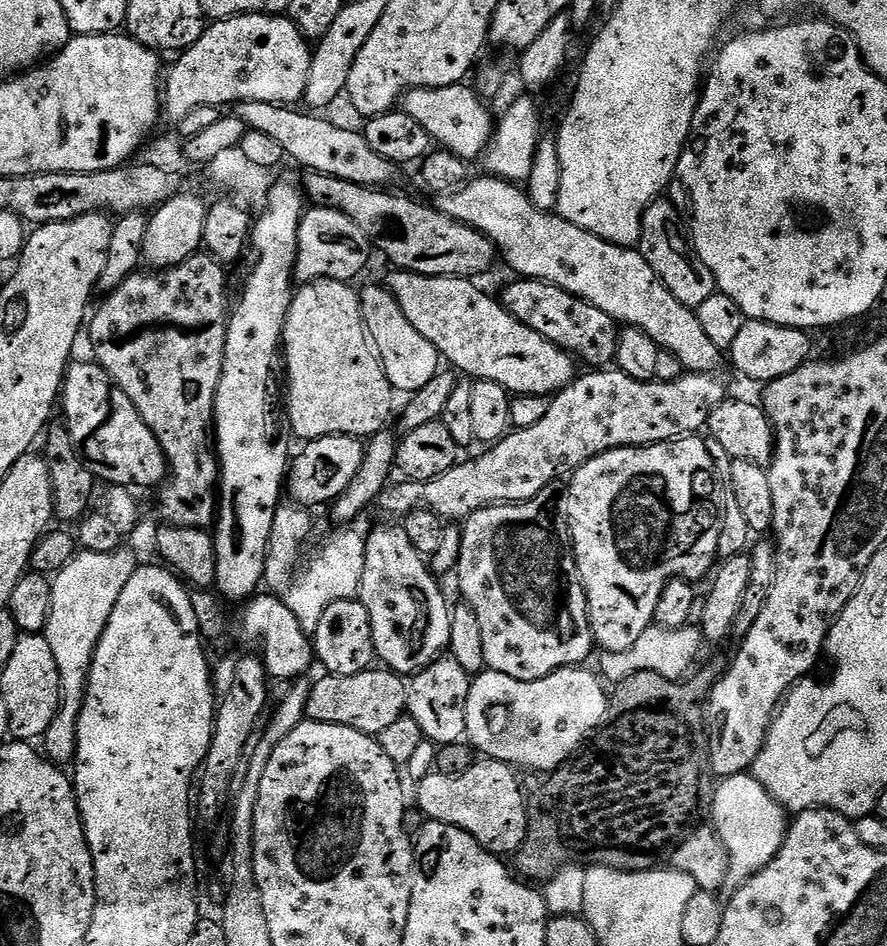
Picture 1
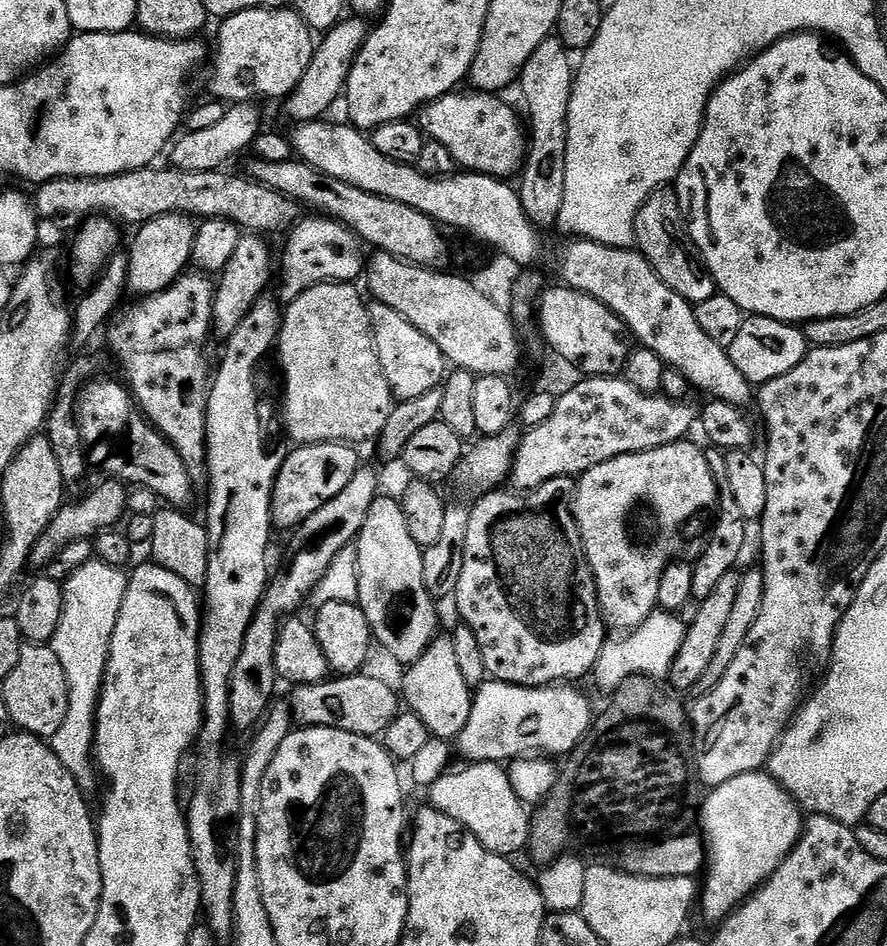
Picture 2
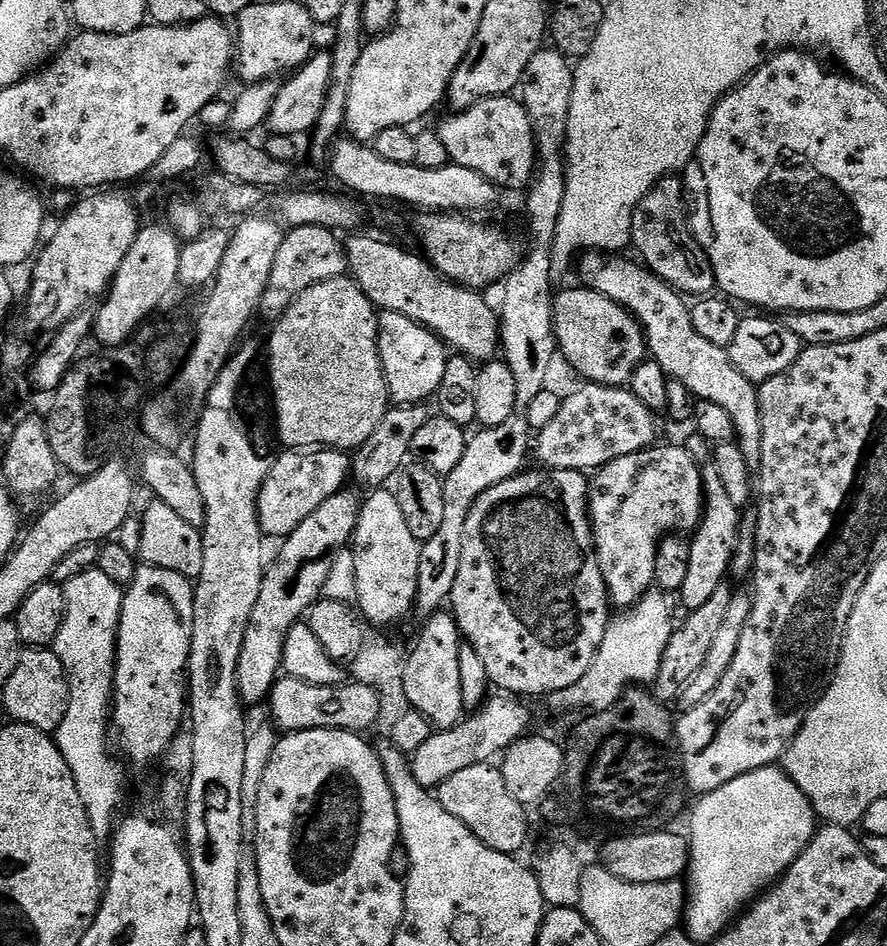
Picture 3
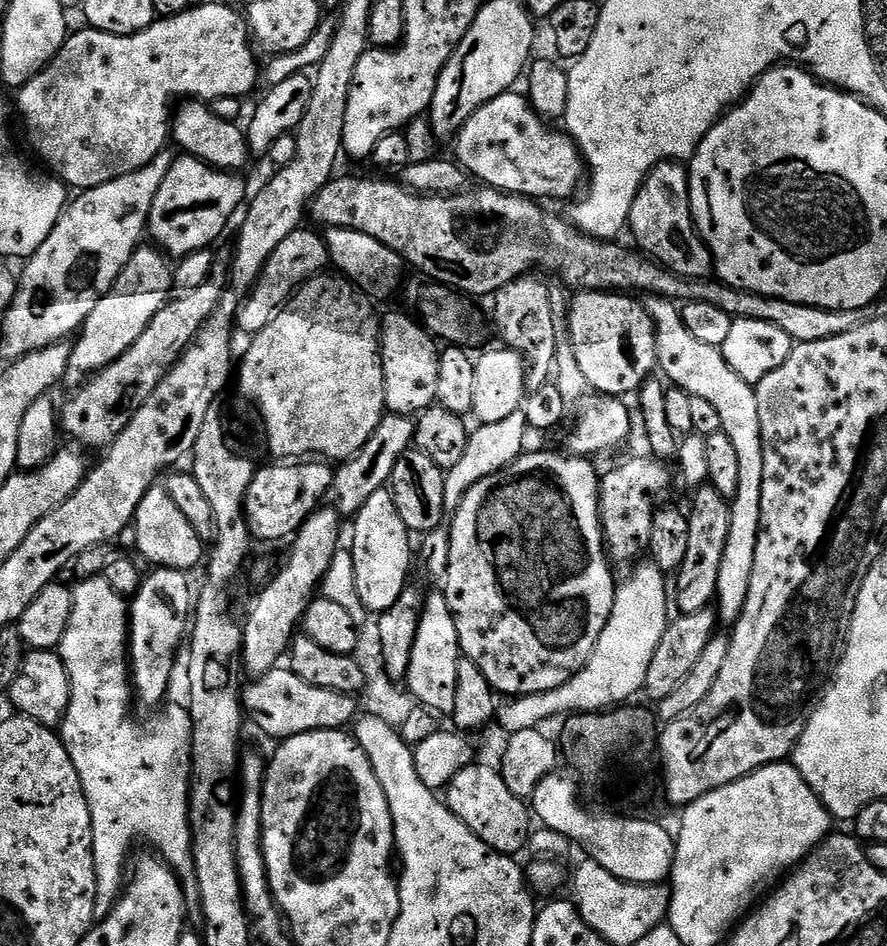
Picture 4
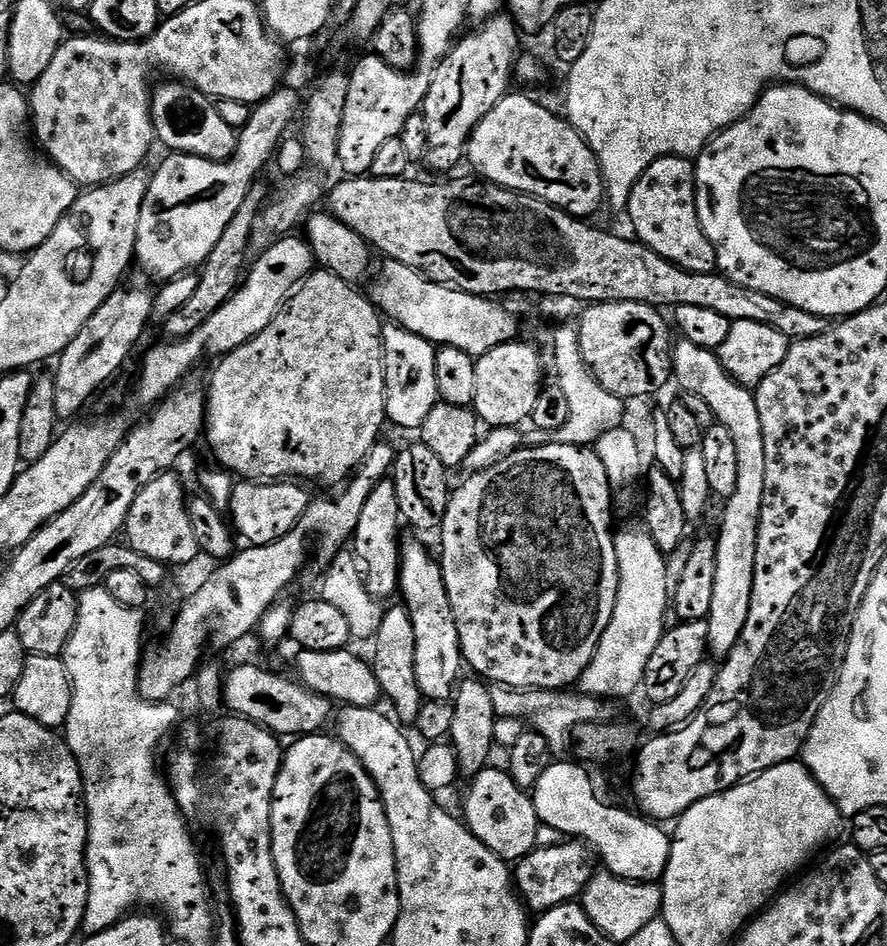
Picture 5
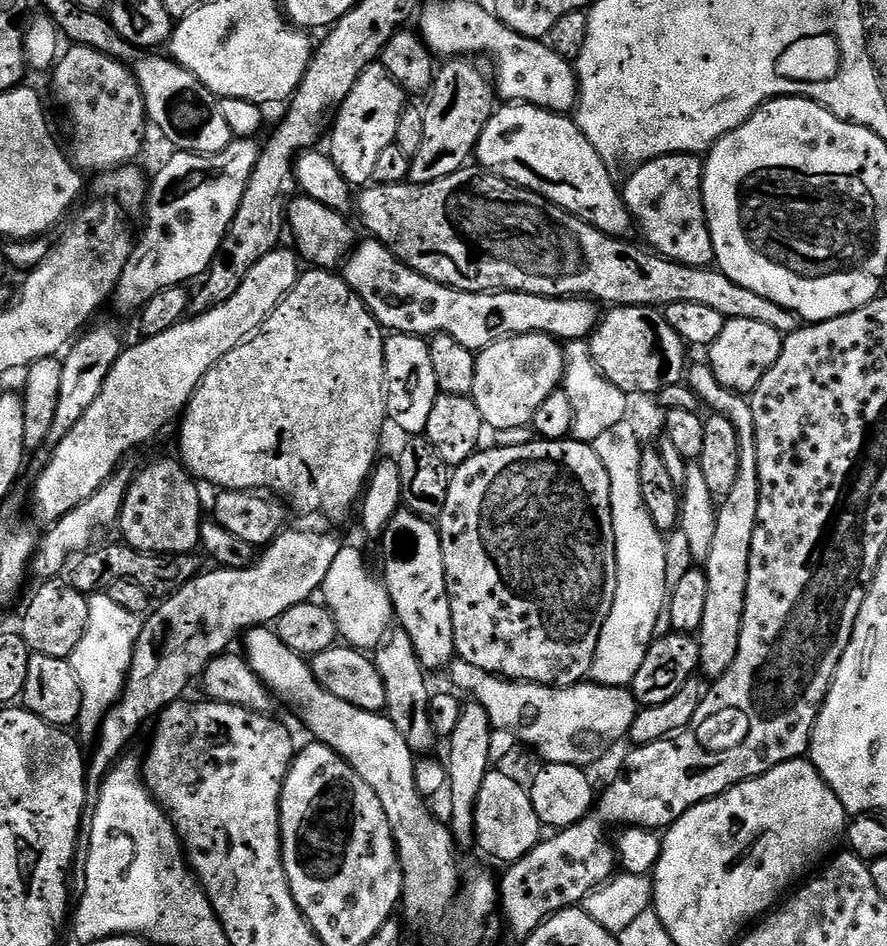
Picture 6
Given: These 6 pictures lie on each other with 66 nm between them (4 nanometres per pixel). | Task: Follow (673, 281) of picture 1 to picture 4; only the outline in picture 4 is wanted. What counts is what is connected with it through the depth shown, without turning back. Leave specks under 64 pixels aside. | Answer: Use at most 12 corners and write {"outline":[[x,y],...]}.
{"outline":[[659,164],[630,206],[639,251],[675,276],[707,280],[688,168]]}

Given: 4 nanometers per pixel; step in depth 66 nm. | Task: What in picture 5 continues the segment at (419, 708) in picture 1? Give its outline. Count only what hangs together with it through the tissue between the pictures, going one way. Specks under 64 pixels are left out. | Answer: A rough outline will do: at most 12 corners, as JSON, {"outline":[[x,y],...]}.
{"outline":[[399,545],[399,595],[414,622],[425,700],[461,679],[458,626],[439,563]]}

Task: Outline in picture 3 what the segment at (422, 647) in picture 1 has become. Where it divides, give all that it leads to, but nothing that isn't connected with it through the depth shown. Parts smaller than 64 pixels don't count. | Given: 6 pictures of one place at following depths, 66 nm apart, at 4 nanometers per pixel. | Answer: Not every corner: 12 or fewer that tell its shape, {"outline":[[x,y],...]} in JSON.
{"outline":[[395,491],[360,506],[355,603],[372,626],[413,613],[421,541]]}

